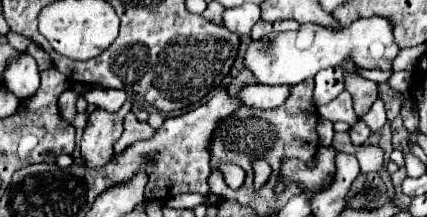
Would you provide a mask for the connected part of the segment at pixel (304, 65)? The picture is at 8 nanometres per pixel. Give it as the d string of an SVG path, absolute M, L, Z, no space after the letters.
M383 17L357 19L349 27L317 27L307 23L301 25L299 31L271 33L259 41L251 41L245 55L245 67L249 67L263 85L297 85L315 77L321 69L337 67L345 61L363 69L387 71L391 69L397 51L399 47L393 41L391 21Z

